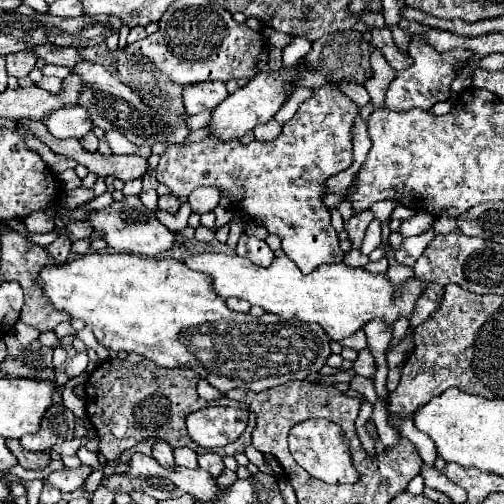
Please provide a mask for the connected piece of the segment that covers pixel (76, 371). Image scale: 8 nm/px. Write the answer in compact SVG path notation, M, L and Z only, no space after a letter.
M83 351L76 354L72 359L68 361L66 372L69 377L77 377L86 371L89 363L87 352Z

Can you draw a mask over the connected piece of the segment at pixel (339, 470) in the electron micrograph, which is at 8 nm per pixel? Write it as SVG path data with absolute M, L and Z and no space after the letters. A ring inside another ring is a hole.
M317 418L293 426L289 432L289 450L299 466L327 484L353 484L359 478L349 458L349 440L345 438L343 430L331 420Z

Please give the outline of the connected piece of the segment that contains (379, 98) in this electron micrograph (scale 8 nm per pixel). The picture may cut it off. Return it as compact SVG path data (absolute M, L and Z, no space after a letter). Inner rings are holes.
M372 46L371 66L374 73L373 77L365 82L374 109L385 106L385 90L389 83L395 78L395 71L388 64L381 54L381 51Z

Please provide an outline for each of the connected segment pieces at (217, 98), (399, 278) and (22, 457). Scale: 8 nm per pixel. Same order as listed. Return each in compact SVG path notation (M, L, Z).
M219 80L213 82L201 82L187 86L183 92L183 102L185 110L189 116L199 114L203 110L213 110L229 92L225 90L225 84Z
M387 246L387 260L389 266L386 274L395 287L395 297L398 297L400 295L398 287L406 282L408 278L413 277L414 272L411 267L403 266L395 260L395 253L389 246Z
M6 439L6 444L9 450L17 456L19 464L27 470L39 470L51 462L51 456L47 452L27 452L25 448L21 448L21 442L17 439Z

